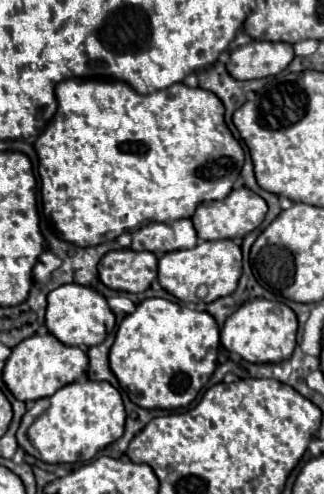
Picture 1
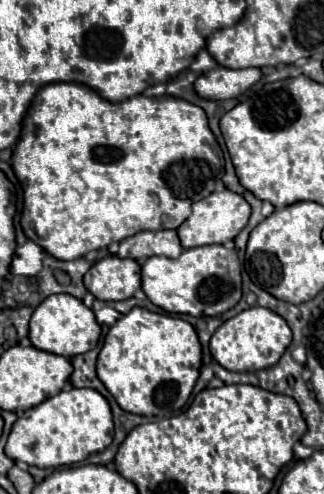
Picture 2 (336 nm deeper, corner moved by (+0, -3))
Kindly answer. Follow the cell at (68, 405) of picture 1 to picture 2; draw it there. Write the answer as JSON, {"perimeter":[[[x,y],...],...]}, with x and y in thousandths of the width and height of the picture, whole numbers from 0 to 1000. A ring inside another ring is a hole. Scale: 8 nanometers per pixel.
{"perimeter":[[[222,785],[142,806],[130,818],[74,830],[19,895],[19,923],[117,947],[185,947],[315,915],[352,883],[346,830],[333,810],[284,785]]]}

